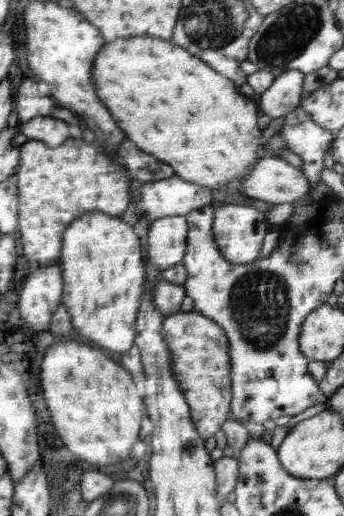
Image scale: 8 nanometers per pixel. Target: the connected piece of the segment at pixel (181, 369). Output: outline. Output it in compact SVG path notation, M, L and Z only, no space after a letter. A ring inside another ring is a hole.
M179 311L165 316L165 328L161 335L165 336L165 343L173 356L173 370L177 372L177 384L181 384L181 392L185 394L185 401L189 400L189 408L193 408L193 424L197 424L197 432L207 440L216 432L222 430L224 422L230 418L231 395L231 366L229 358L229 339L225 331L217 322L200 312Z

